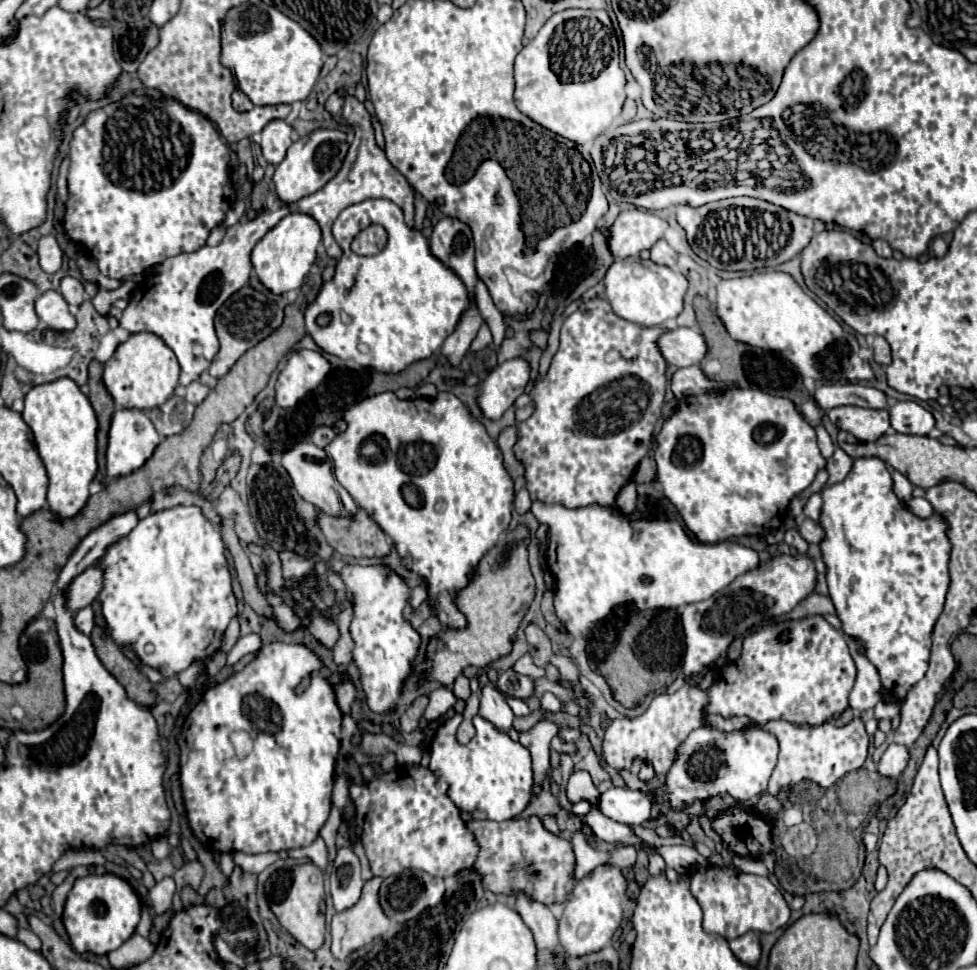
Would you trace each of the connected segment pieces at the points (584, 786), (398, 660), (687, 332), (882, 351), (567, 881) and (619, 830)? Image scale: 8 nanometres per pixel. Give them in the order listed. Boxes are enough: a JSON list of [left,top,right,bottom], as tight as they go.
[[566,770,600,804],[340,566,420,712],[656,328,706,368],[872,336,890,366],[456,816,576,906],[586,806,646,848]]

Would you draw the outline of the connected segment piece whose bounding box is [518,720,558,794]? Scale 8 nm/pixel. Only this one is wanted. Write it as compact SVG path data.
M540 720L530 730L520 732L520 742L530 750L532 754L532 768L534 768L534 794L540 794L540 784L550 768L548 752L550 752L550 740L558 734L558 726L552 720Z

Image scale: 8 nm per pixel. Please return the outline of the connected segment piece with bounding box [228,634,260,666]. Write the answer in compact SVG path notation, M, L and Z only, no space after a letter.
M248 634L248 636L242 636L234 648L228 652L228 664L236 664L244 654L250 654L250 652L256 652L260 650L260 636L258 634Z

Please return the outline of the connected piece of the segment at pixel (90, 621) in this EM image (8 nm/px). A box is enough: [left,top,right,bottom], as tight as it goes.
[74,606,94,632]

